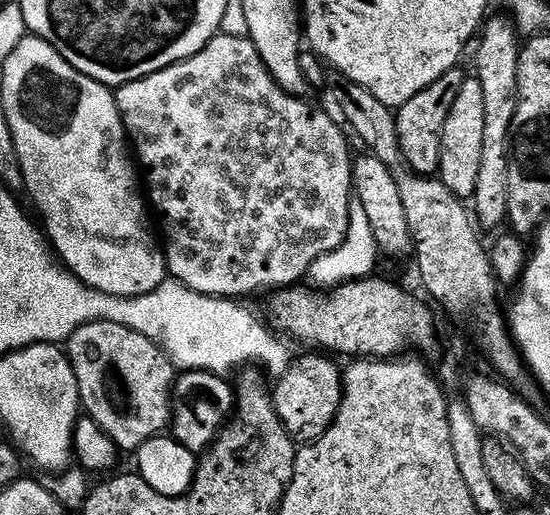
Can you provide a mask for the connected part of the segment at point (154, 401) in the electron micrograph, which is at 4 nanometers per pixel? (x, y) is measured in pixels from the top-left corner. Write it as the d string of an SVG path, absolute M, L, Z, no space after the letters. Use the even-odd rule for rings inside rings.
M86 322L65 340L65 353L77 380L77 392L82 413L91 418L119 447L120 451L135 452L142 442L162 435L171 421L171 387L177 377L176 367L166 352L149 336L116 322Z

